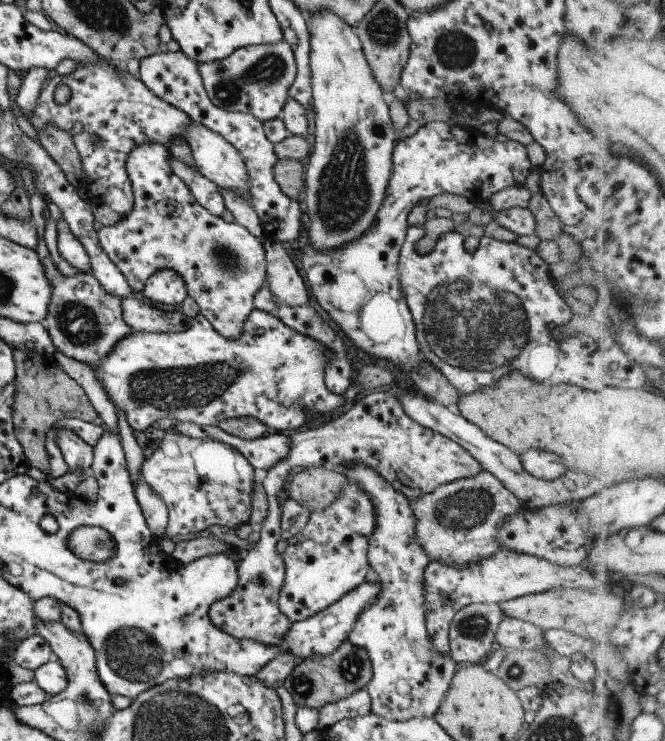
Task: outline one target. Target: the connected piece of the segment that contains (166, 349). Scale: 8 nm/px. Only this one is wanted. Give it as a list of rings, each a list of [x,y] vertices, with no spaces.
[[[253,307],[252,312],[248,315],[246,322],[243,326],[243,331],[238,339],[231,341],[223,336],[220,336],[218,332],[213,329],[209,320],[206,320],[205,316],[201,314],[196,315],[191,322],[190,328],[179,333],[147,333],[132,331],[132,334],[124,336],[115,345],[114,348],[104,358],[100,359],[100,362],[93,368],[98,380],[102,383],[108,398],[115,404],[117,410],[119,409],[125,414],[127,423],[133,430],[144,431],[156,421],[162,419],[177,420],[178,423],[188,421],[189,423],[196,423],[204,427],[218,426],[223,420],[228,420],[234,417],[254,417],[262,424],[265,424],[269,430],[274,433],[281,434],[293,434],[298,432],[307,425],[307,416],[312,413],[318,413],[320,416],[330,416],[334,410],[345,406],[346,399],[343,395],[337,395],[331,393],[325,383],[325,370],[329,364],[330,356],[326,353],[329,352],[329,348],[322,344],[320,341],[313,339],[311,336],[303,335],[296,332],[291,328],[288,328],[286,324],[279,320],[276,315],[268,314],[263,310]]]

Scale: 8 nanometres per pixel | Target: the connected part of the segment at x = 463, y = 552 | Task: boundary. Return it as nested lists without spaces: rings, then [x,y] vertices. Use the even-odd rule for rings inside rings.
[[[488,471],[437,486],[417,501],[410,501],[415,514],[415,535],[431,560],[462,568],[492,556],[498,549],[500,523],[523,508],[516,498]]]

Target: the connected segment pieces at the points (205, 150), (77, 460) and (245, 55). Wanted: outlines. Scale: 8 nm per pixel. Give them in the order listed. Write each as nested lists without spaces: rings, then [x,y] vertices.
[[[194,123],[185,130],[185,139],[191,148],[191,156],[196,163],[198,172],[218,187],[234,189],[239,195],[244,195],[251,202],[249,194],[249,176],[242,155],[222,135],[212,132],[203,124]]]
[[[60,427],[55,432],[56,444],[70,471],[87,473],[93,463],[93,446],[69,428]]]
[[[286,41],[273,45],[254,45],[239,48],[228,58],[199,64],[198,70],[203,78],[203,85],[210,100],[218,108],[239,113],[250,113],[262,122],[280,118],[284,103],[289,98],[289,88],[297,75],[293,50]]]

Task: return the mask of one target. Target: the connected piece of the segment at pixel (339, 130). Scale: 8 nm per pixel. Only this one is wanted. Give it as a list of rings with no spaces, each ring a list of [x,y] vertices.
[[[312,11],[310,22],[309,67],[315,112],[311,120],[314,152],[306,158],[308,166],[303,208],[310,218],[310,229],[306,231],[308,242],[317,249],[328,250],[361,237],[376,219],[386,196],[398,132],[390,118],[389,99],[374,78],[354,28],[332,11]]]

